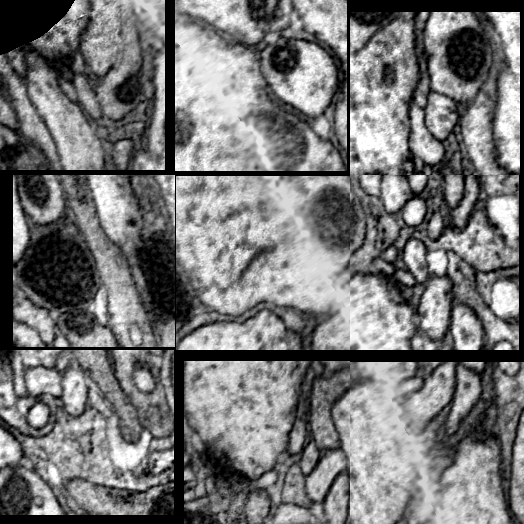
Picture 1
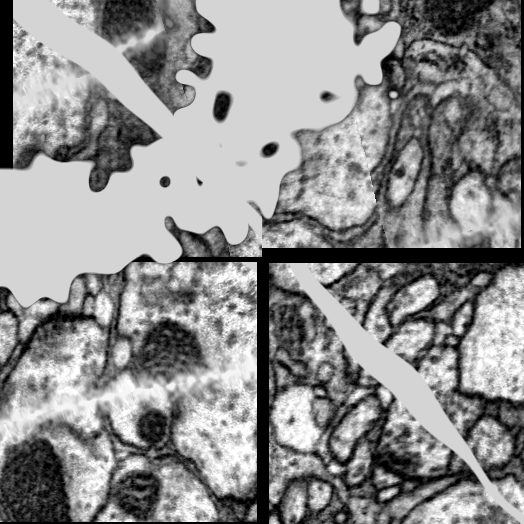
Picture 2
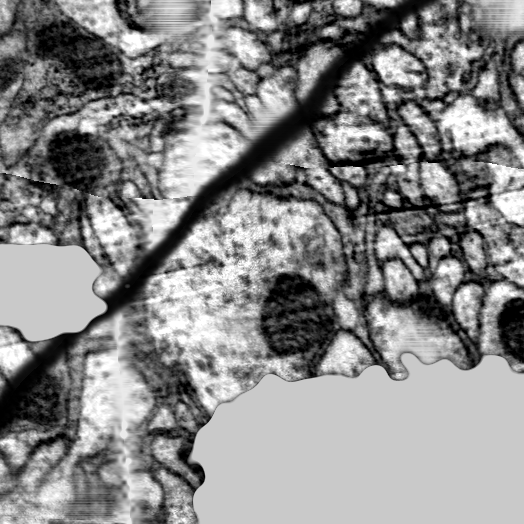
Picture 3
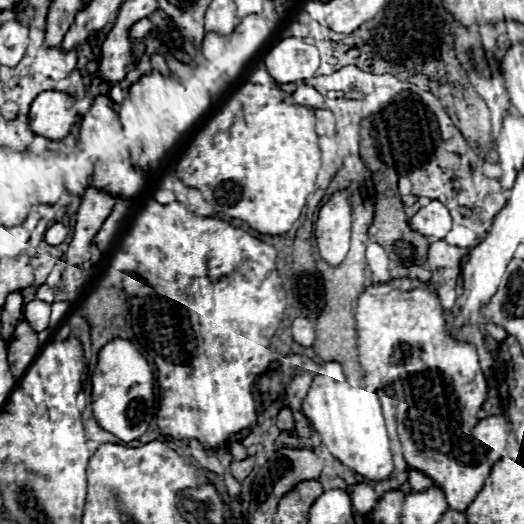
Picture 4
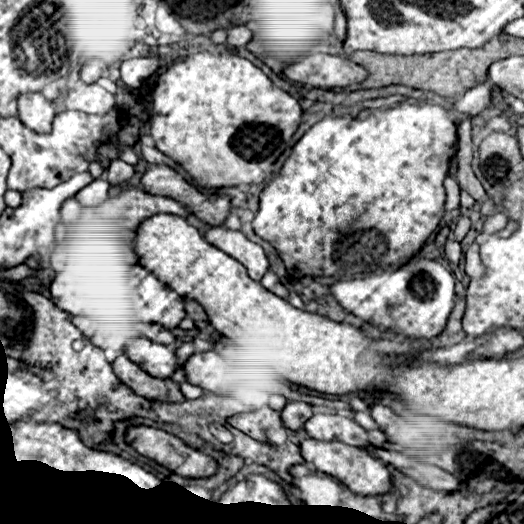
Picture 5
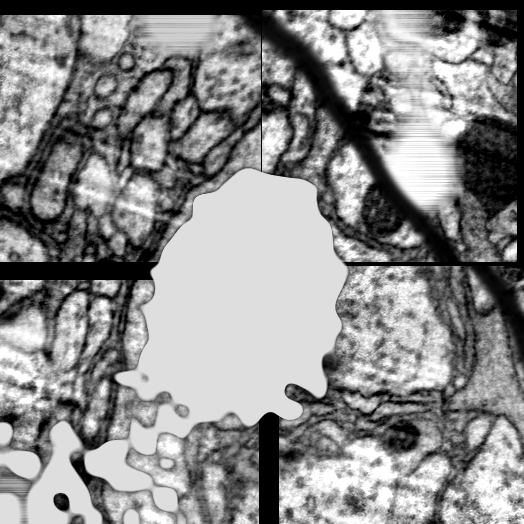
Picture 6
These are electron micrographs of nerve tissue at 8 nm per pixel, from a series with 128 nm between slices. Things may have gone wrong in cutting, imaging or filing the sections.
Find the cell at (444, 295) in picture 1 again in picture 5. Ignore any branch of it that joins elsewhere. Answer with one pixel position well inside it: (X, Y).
(208, 370)

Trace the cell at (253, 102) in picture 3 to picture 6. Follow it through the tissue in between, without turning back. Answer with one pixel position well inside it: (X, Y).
(241, 64)

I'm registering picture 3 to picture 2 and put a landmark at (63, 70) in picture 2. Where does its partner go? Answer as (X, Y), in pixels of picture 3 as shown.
(159, 291)

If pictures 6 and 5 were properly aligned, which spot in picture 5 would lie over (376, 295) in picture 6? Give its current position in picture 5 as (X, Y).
(348, 175)

